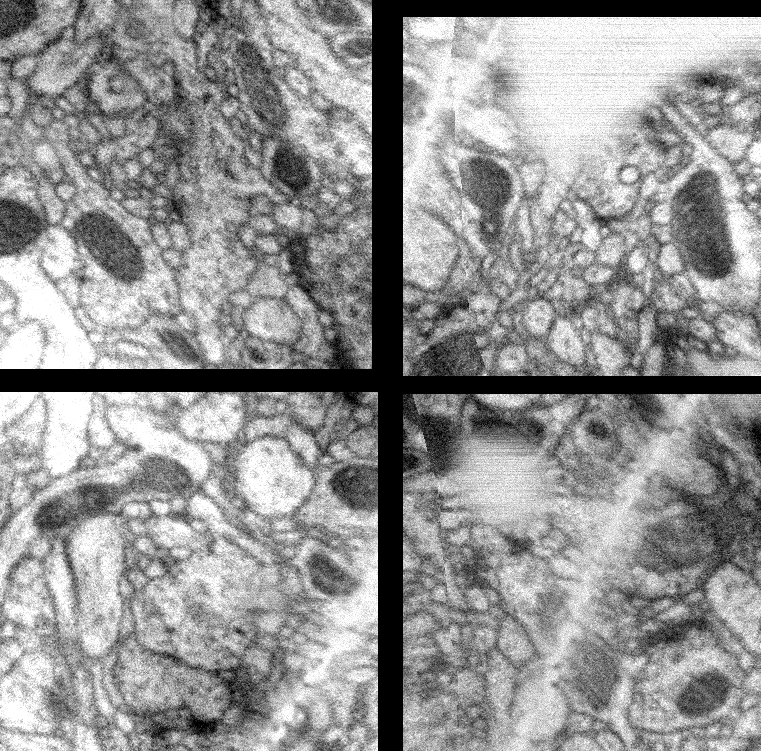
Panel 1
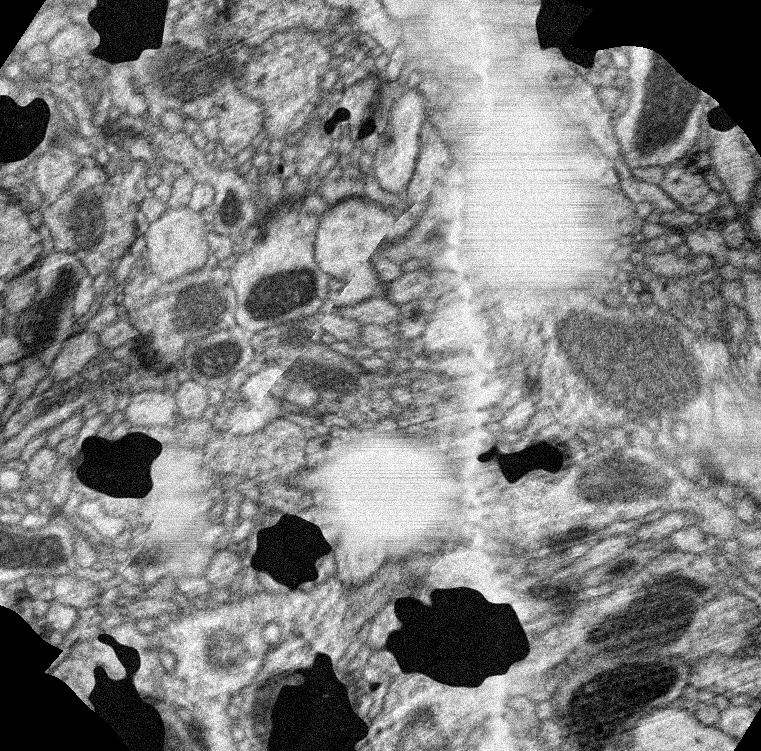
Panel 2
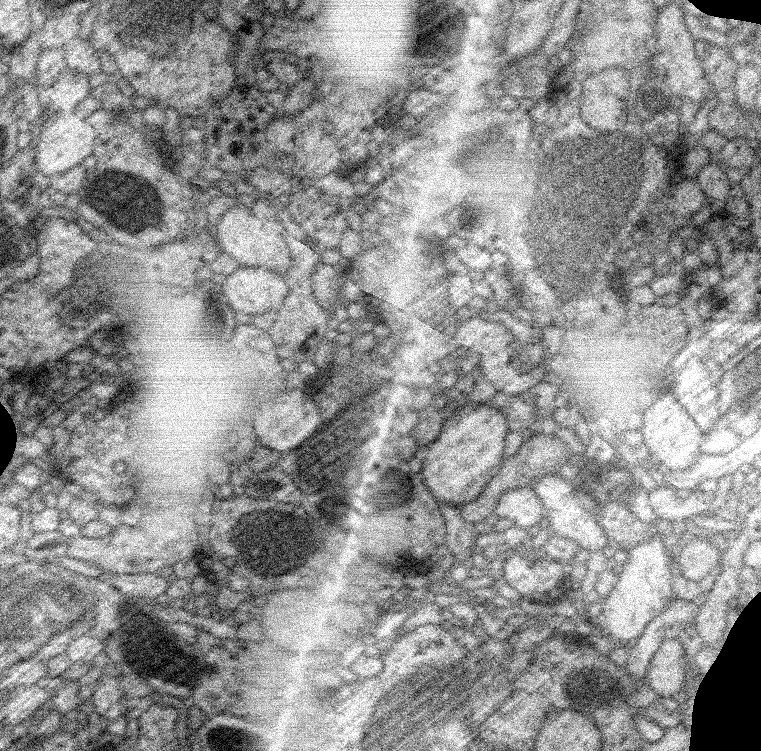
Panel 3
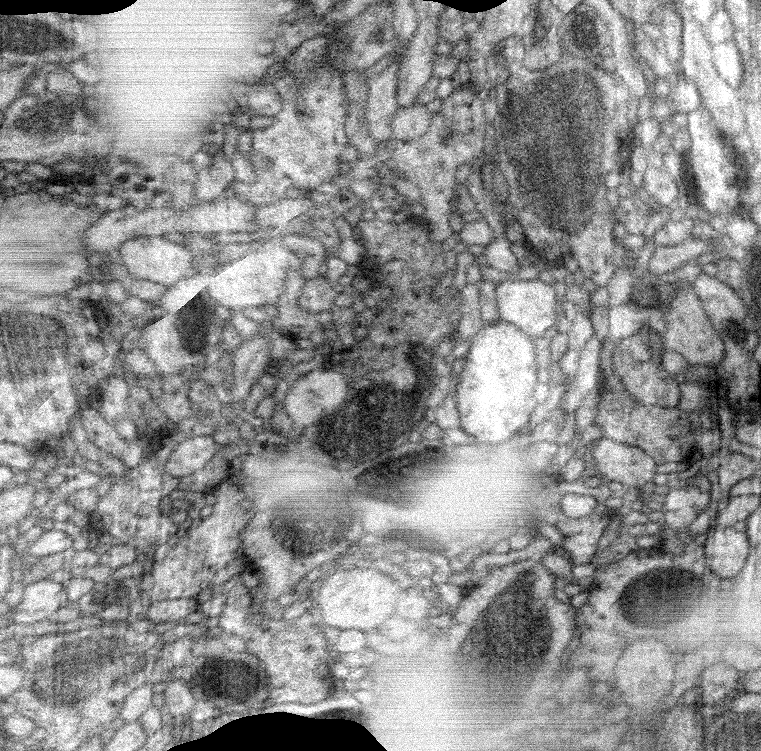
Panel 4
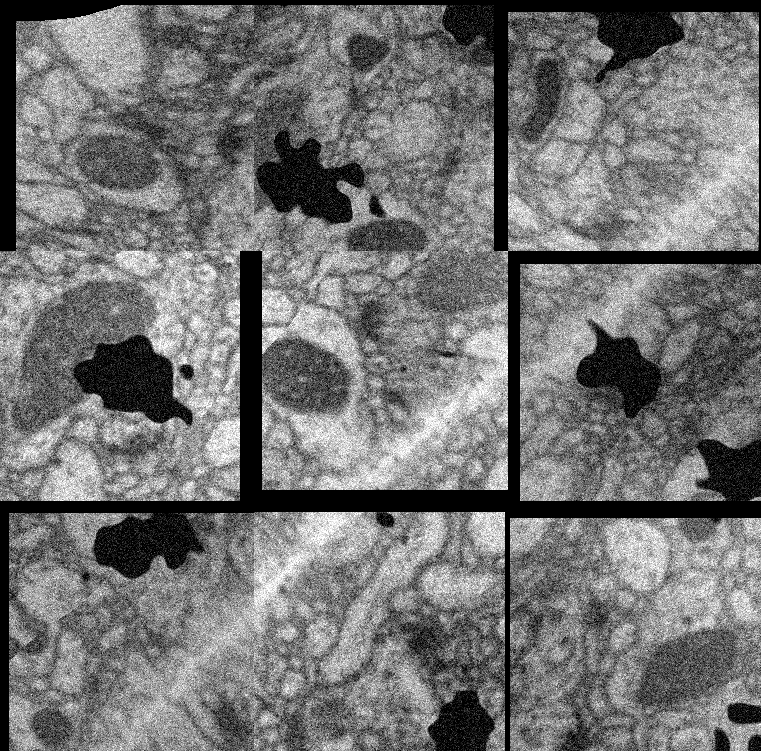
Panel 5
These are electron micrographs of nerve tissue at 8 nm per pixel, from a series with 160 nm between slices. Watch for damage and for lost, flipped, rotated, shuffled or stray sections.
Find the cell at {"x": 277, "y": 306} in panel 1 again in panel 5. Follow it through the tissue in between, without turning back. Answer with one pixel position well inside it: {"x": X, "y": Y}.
{"x": 225, "y": 444}

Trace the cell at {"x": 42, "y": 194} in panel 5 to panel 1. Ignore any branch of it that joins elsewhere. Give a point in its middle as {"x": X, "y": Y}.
{"x": 27, "y": 603}

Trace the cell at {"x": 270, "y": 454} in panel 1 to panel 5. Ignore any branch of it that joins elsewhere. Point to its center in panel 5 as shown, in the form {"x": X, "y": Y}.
{"x": 307, "y": 372}

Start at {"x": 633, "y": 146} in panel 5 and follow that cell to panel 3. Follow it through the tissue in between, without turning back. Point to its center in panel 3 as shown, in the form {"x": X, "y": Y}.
{"x": 144, "y": 587}

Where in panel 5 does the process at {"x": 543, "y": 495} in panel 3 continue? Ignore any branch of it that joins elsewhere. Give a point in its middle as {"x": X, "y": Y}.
{"x": 139, "y": 260}

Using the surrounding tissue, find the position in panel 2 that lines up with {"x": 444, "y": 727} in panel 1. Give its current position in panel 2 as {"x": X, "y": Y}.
{"x": 348, "y": 396}

